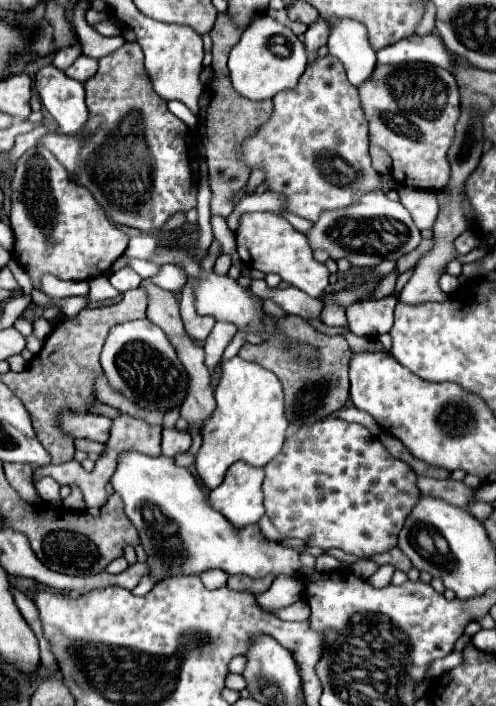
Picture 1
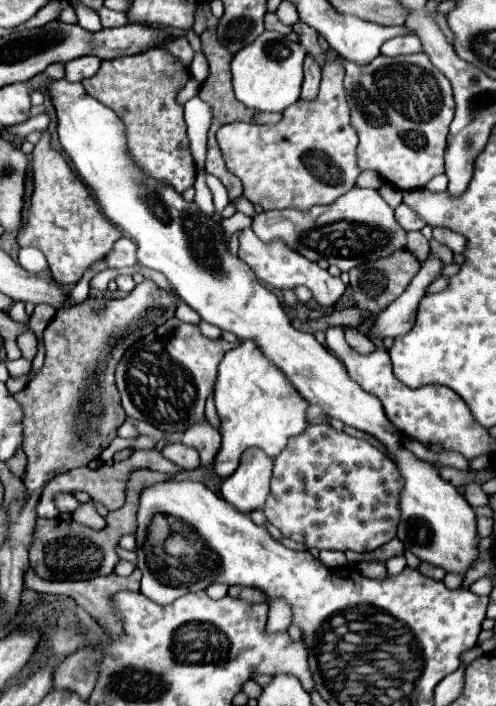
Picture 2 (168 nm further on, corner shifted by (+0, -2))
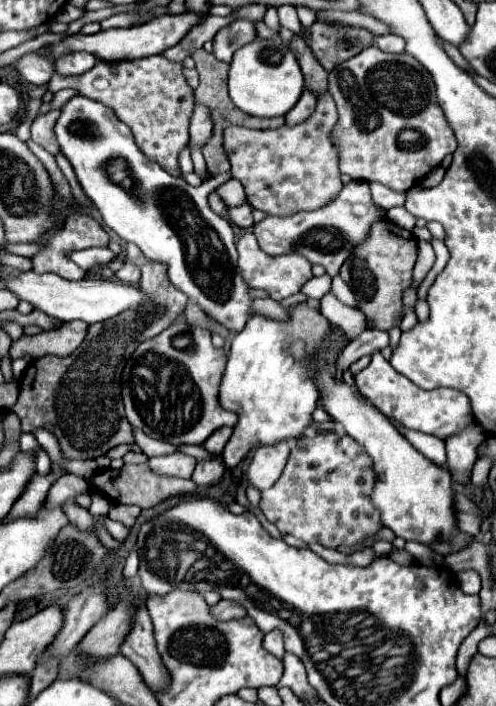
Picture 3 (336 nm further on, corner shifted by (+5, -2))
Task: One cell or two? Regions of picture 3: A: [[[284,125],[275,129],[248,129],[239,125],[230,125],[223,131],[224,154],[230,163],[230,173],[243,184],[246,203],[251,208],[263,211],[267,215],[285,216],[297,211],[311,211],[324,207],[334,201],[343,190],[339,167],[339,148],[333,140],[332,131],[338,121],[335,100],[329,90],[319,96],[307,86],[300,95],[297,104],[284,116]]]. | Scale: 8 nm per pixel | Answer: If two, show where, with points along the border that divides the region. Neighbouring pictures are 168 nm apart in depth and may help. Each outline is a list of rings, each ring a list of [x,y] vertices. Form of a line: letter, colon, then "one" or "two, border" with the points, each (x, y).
A: two, border (317, 96), (310, 115), (292, 125), (286, 121)

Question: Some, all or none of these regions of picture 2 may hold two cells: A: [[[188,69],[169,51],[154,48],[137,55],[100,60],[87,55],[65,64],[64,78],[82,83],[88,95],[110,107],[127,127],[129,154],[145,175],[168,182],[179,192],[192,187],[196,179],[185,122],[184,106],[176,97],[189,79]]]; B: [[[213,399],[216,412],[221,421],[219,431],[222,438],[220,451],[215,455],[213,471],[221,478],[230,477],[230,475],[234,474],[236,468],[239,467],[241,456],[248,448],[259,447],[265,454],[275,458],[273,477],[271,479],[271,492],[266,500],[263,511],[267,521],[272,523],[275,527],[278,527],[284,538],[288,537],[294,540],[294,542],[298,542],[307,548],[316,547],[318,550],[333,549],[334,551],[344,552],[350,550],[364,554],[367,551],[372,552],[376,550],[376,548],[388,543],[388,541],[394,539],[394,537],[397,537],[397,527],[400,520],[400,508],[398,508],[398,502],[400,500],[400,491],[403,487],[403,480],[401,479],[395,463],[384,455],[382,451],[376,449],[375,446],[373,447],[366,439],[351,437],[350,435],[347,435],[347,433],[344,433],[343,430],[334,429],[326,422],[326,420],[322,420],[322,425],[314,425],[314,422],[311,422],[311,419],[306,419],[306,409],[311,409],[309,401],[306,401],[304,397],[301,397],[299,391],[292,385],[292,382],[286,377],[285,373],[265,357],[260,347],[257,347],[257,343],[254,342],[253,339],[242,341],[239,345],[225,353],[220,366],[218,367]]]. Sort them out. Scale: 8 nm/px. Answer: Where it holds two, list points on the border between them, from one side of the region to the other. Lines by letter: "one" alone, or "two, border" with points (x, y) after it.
A: two, border (102, 60), (97, 70), (91, 76), (80, 81)
B: two, border (311, 422), (299, 434), (292, 436), (275, 458)

